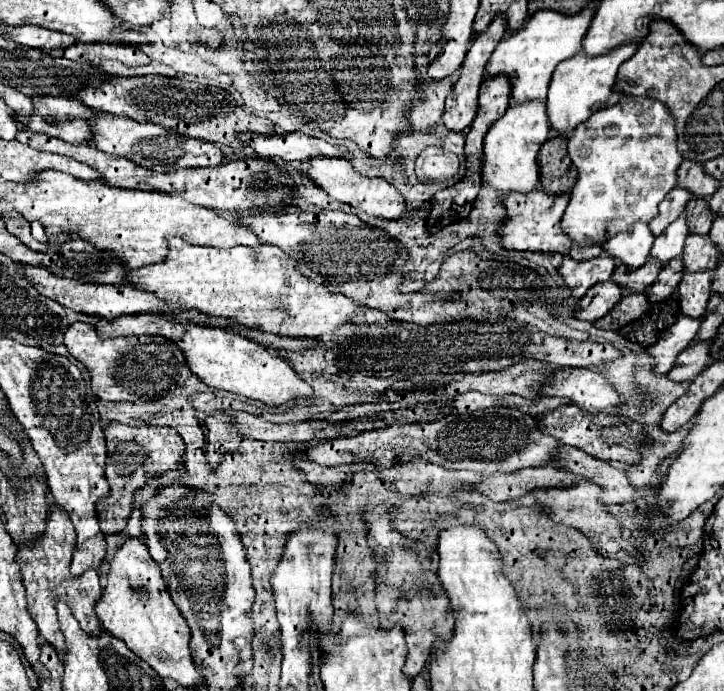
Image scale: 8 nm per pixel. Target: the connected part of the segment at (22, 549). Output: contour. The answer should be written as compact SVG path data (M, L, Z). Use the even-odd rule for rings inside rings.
M54 507L48 513L46 531L44 531L44 535L40 535L34 541L34 547L26 547L26 545L18 547L18 565L20 565L22 585L24 585L26 597L28 597L28 611L40 629L40 637L62 655L66 655L66 643L64 643L62 631L58 627L58 617L56 617L56 601L58 599L64 601L72 609L72 615L78 619L78 623L86 635L96 637L96 635L104 633L102 623L98 621L98 617L94 617L94 601L98 601L98 597L102 597L98 573L94 569L90 569L80 577L72 577L70 575L72 553L74 553L74 527L72 527L70 517L60 507Z

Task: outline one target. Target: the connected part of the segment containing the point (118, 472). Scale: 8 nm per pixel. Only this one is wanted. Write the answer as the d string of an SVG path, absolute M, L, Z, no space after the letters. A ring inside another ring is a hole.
M110 423L106 435L106 479L110 483L110 497L98 503L98 519L104 535L122 533L134 509L134 491L144 487L152 477L162 475L178 467L184 455L184 441L172 427L128 427L122 423Z

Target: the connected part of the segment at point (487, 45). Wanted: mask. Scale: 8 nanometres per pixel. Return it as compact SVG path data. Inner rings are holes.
M496 17L496 19L492 21L492 25L472 41L472 47L468 49L466 59L464 59L464 63L462 63L460 77L458 77L458 81L454 83L452 95L450 95L450 99L446 99L446 109L444 109L444 113L442 113L442 121L444 121L444 125L446 125L450 131L464 131L464 129L468 129L470 123L474 121L476 109L478 109L478 89L480 89L480 83L482 83L482 79L484 79L484 67L486 67L486 63L488 63L488 59L490 59L490 53L496 49L498 41L504 37L504 33L506 33L506 21L504 21L502 17Z

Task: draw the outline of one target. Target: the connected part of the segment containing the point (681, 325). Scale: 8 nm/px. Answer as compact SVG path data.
M678 317L678 321L658 337L654 345L650 345L646 351L654 359L654 373L656 375L666 375L678 357L680 351L684 351L696 337L700 329L700 319L690 319L690 317Z

